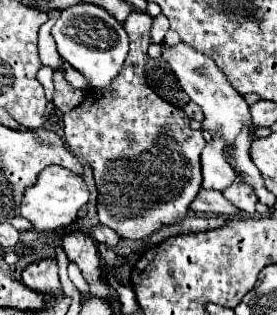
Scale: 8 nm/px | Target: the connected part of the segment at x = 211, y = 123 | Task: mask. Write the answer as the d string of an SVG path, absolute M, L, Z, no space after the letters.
M162 43L162 59L170 63L174 75L180 81L180 87L190 95L190 99L202 107L204 111L202 129L212 135L222 135L226 139L226 145L232 145L238 131L246 127L250 119L250 107L244 101L244 97L234 87L230 87L230 83L224 79L224 73L216 67L216 63L212 63L212 59L198 53L186 43L178 43L174 47Z

